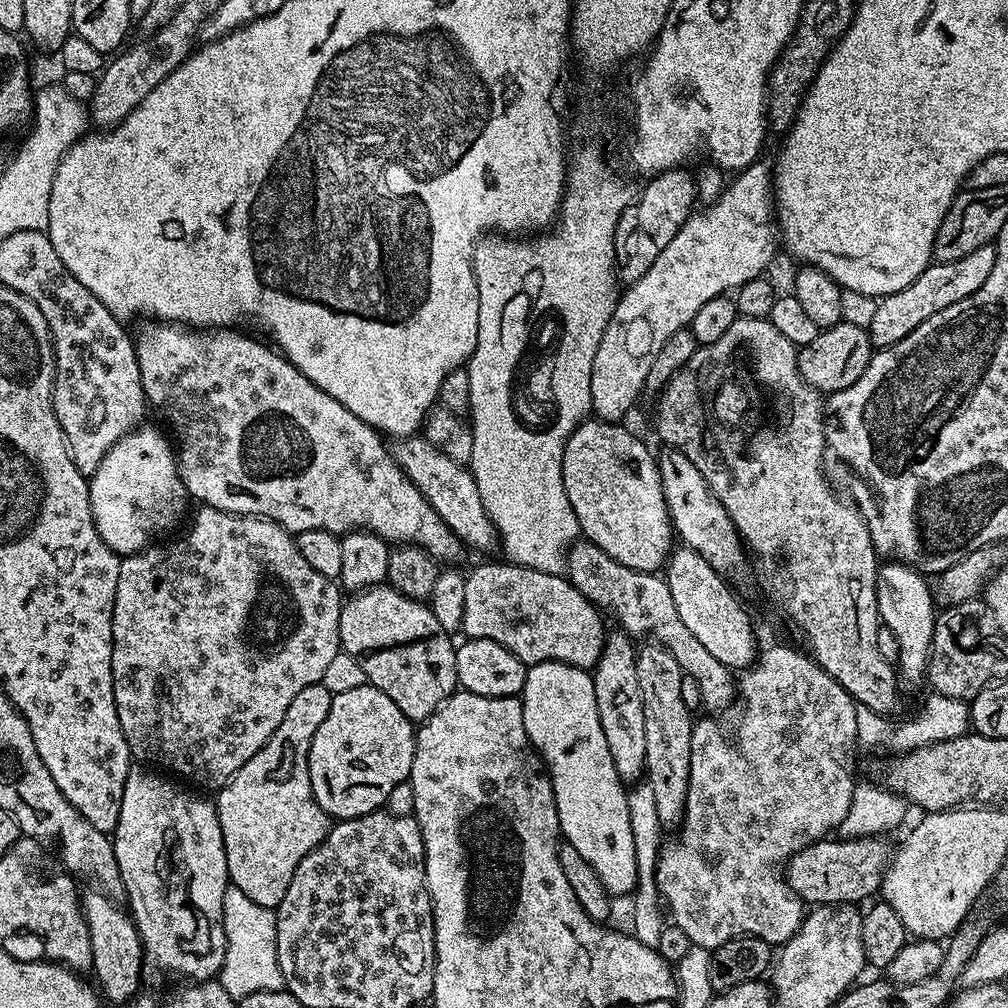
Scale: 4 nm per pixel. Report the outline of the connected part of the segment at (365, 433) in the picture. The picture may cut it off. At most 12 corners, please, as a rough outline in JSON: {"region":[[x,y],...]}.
{"region":[[144,322],[193,501],[456,562],[385,437],[275,347]]}

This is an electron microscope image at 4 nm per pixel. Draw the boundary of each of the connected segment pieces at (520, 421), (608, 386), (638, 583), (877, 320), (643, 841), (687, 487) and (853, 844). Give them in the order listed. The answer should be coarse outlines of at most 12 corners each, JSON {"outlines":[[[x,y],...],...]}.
{"outlines":[[[532,308],[508,376],[508,416],[528,436],[560,424],[558,348],[568,316]],[[761,158],[620,293],[590,378],[620,422],[654,354],[778,252]],[[587,538],[567,579],[633,638],[651,637],[728,708],[733,669],[682,622],[663,575],[622,566]],[[995,243],[931,263],[877,299],[868,336],[889,348],[990,278]],[[646,782],[629,787],[636,901],[631,931],[656,949],[666,926],[656,867],[662,825]],[[670,447],[656,466],[675,535],[716,572],[746,549],[698,466]],[[879,836],[818,840],[788,861],[808,906],[879,893]]]}

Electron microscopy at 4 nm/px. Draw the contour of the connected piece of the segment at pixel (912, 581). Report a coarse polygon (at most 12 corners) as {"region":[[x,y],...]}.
{"region":[[910,564],[876,574],[883,627],[898,642],[901,681],[925,679],[938,611]]}

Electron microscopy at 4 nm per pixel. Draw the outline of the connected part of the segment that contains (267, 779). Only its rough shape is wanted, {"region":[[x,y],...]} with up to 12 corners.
{"region":[[300,691],[215,797],[231,887],[276,909],[328,836],[308,755],[330,714]]}

